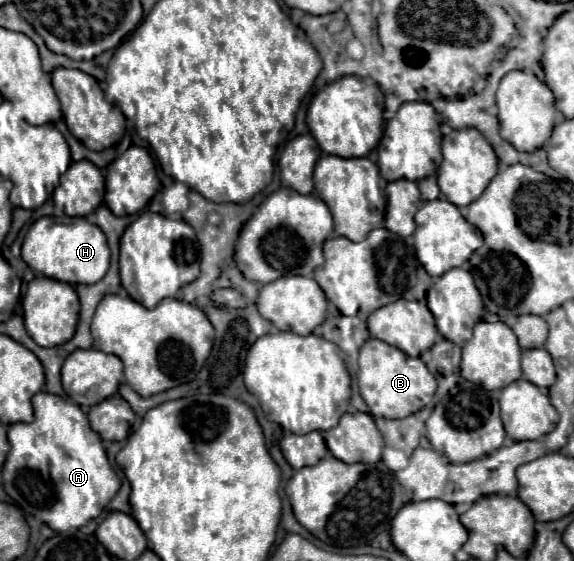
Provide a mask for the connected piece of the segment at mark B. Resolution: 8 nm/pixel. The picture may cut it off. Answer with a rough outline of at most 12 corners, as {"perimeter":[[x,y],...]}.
{"perimeter":[[370,338],[358,388],[372,416],[406,418],[436,392],[420,358]]}

